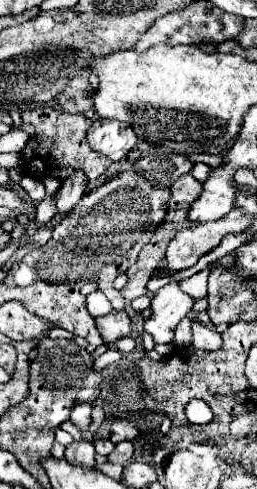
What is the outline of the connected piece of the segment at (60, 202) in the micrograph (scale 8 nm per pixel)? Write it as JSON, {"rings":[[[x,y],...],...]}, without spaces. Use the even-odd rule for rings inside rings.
{"rings":[[[74,172],[74,176],[70,176],[62,182],[62,188],[60,188],[58,198],[56,198],[56,206],[58,206],[60,214],[70,212],[70,208],[74,204],[78,204],[78,200],[86,192],[86,184],[88,184],[88,180],[86,180],[84,172]]]}

